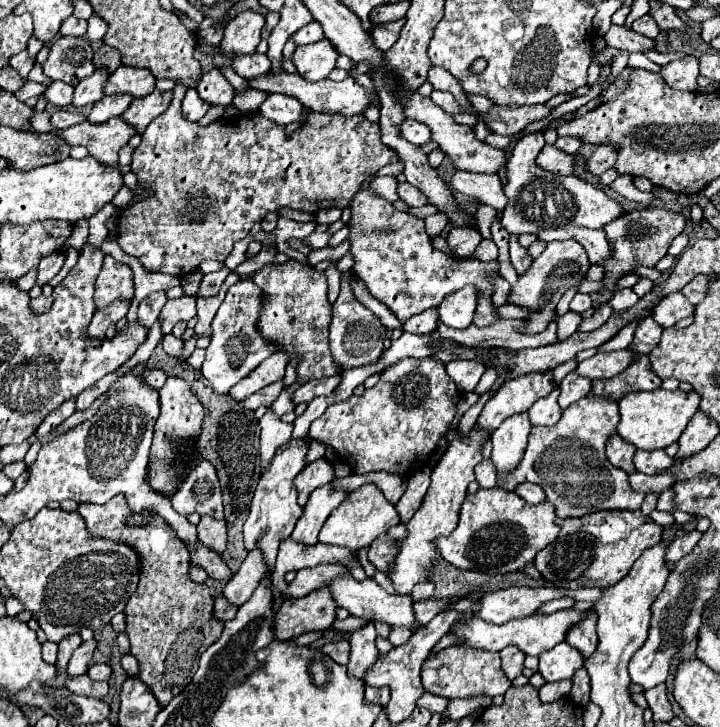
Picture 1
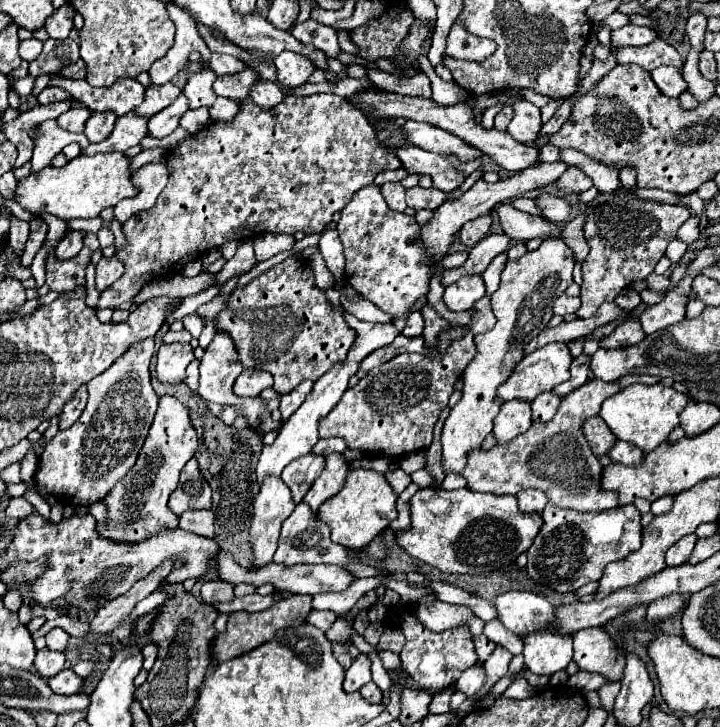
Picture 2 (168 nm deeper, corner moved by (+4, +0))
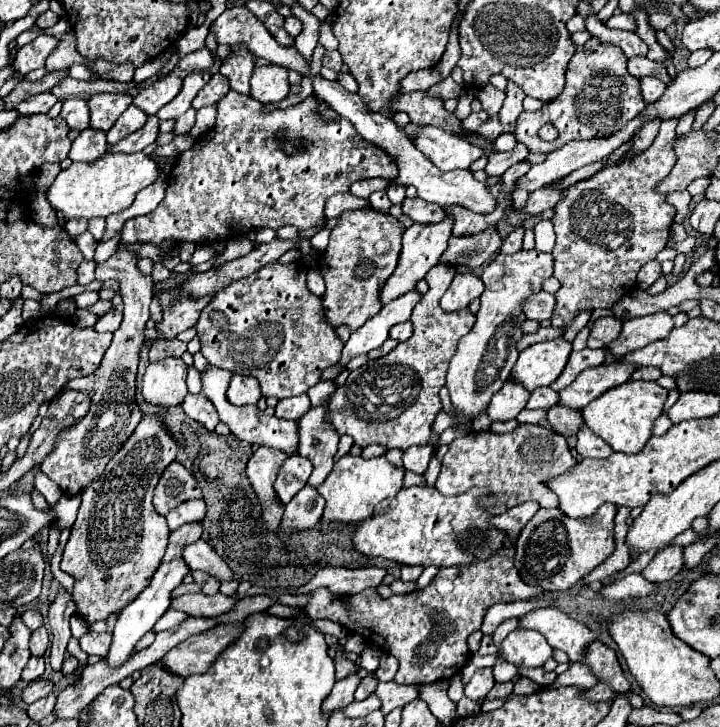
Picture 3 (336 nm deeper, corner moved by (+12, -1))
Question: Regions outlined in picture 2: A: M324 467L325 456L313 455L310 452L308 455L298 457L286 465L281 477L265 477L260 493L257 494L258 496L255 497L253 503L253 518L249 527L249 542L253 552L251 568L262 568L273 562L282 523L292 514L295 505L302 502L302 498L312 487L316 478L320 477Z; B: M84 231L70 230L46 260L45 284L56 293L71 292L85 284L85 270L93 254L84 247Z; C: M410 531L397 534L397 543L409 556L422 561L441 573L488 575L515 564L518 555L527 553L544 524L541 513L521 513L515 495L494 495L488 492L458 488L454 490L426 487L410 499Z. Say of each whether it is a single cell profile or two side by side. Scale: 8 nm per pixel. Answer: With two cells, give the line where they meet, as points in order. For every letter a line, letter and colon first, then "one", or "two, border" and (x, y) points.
A: two, border (281, 477), (281, 480), (290, 492), (291, 500), (295, 504)
B: two, border (83, 246), (74, 256), (65, 260), (55, 258), (53, 256), (54, 250)
C: one

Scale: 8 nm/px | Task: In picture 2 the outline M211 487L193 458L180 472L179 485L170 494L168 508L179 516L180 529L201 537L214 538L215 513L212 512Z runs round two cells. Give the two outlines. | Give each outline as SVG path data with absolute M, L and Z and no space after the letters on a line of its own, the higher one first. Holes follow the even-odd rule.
M190 459L180 472L179 485L170 494L168 508L179 516L188 511L211 510L212 505L210 484L202 476L198 461Z
M209 509L188 511L179 515L180 529L184 532L194 533L201 537L214 538L215 513Z

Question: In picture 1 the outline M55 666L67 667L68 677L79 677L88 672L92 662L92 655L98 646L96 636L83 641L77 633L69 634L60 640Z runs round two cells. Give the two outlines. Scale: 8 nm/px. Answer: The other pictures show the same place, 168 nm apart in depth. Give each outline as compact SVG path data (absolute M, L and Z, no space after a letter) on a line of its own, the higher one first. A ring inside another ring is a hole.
M77 633L69 634L60 640L58 645L57 660L55 666L57 667L67 667L70 659L72 658L72 653L79 645L82 643L80 635Z
M96 636L88 641L82 641L79 648L76 648L74 653L72 653L72 658L68 663L68 677L73 678L87 674L88 667L90 667L92 662L92 655L97 649L97 646L98 639L96 639Z

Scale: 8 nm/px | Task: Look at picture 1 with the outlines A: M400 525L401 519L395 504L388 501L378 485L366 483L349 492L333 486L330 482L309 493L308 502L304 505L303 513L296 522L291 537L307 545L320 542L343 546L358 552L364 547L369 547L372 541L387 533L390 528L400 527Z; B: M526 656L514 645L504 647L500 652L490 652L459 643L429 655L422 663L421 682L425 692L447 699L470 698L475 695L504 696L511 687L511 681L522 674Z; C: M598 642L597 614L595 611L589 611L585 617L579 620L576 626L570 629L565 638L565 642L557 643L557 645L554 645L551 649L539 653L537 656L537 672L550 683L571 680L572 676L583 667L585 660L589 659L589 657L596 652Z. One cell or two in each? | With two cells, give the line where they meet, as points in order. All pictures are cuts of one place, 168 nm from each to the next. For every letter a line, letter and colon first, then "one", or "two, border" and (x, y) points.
A: two, border (349, 492), (323, 522), (317, 536), (318, 541)
B: two, border (499, 652), (501, 669), (510, 682)
C: two, border (565, 642), (571, 644), (584, 660)

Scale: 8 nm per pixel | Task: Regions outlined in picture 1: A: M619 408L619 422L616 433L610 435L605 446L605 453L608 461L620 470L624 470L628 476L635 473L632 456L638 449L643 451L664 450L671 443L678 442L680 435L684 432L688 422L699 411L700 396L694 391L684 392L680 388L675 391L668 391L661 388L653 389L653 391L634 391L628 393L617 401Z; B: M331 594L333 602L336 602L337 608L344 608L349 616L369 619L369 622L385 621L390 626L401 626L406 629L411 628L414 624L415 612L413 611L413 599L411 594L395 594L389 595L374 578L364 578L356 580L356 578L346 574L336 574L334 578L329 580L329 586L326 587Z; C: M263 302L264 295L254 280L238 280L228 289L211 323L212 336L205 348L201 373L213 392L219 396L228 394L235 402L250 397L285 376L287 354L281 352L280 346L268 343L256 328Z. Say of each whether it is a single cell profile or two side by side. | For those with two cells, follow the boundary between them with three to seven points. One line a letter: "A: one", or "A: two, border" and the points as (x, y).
A: two, border (616, 432), (630, 442), (636, 450)
B: one
C: two, border (280, 352), (275, 352), (261, 360), (228, 393)

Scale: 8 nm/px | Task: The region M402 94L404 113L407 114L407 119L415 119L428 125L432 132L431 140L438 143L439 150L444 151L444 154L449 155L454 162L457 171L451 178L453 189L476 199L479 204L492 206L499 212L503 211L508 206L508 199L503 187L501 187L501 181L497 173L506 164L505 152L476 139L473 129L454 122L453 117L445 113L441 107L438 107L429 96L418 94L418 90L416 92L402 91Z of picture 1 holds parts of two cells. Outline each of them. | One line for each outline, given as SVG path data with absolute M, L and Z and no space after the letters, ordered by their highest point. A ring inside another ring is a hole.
M418 90L416 92L402 91L402 94L404 113L407 114L407 119L421 121L430 127L431 140L438 143L439 150L444 151L445 155L449 155L457 170L469 171L469 173L497 174L498 170L506 164L505 152L502 149L492 147L486 142L476 139L473 129L454 122L453 117L438 107L432 98L418 94Z
M457 170L451 178L451 186L455 191L476 199L479 204L492 206L499 212L508 206L508 199L496 173L469 173Z

